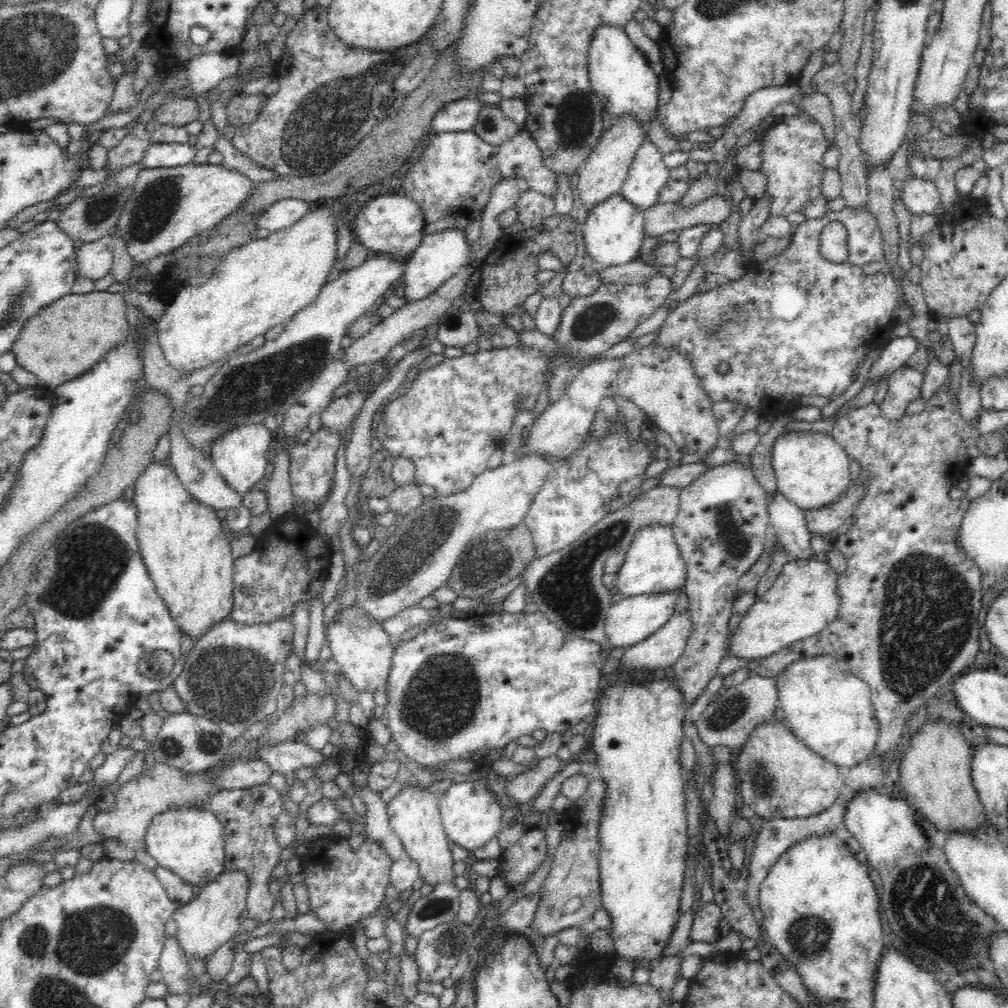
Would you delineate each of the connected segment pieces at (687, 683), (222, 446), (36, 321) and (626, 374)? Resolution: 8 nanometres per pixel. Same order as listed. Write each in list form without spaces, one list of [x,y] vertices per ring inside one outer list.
[[[737,458],[728,460],[724,464],[710,467],[688,486],[681,488],[679,511],[671,527],[684,561],[686,571],[684,588],[688,596],[688,615],[694,625],[684,654],[672,666],[674,674],[671,678],[684,695],[684,700],[691,705],[702,694],[710,679],[717,674],[718,666],[726,656],[725,650],[730,638],[728,623],[732,616],[739,578],[760,558],[760,554],[766,548],[766,535],[771,531],[766,511],[766,491],[756,480],[749,466]]]
[[[263,423],[252,425],[242,425],[220,434],[212,444],[210,444],[210,460],[218,469],[218,472],[224,477],[230,488],[242,494],[249,493],[250,488],[260,481],[265,473],[268,460],[268,448],[270,442],[275,439],[277,432],[272,432]]]
[[[92,291],[84,294],[66,294],[48,306],[40,308],[32,320],[28,318],[18,334],[18,338],[12,344],[10,351],[14,354],[16,365],[24,370],[32,372],[37,378],[37,387],[46,390],[54,390],[58,386],[74,380],[76,376],[90,370],[106,352],[108,348],[122,344],[126,336],[130,334],[130,326],[126,321],[126,302],[123,293],[110,293],[109,291]]]
[[[657,344],[636,347],[623,358],[623,368],[619,372],[617,383],[619,396],[641,408],[646,415],[646,423],[669,434],[682,454],[708,453],[714,447],[720,431],[712,412],[713,401],[697,379],[691,360],[679,350],[659,347]]]

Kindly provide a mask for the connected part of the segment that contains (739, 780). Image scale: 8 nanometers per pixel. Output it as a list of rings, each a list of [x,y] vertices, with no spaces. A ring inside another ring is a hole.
[[[776,720],[764,722],[748,734],[746,742],[733,751],[732,766],[740,798],[739,804],[750,813],[767,820],[806,818],[820,814],[836,802],[846,779],[842,768],[810,750],[784,724]]]

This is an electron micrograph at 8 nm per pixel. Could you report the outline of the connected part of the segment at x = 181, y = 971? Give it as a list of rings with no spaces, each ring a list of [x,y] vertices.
[[[166,937],[159,958],[159,969],[163,976],[162,980],[168,985],[168,994],[190,994],[189,962],[175,937]]]

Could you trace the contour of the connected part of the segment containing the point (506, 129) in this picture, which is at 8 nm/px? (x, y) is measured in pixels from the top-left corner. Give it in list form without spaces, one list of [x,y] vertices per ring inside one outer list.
[[[486,104],[478,111],[477,122],[473,132],[487,144],[499,146],[510,140],[523,128],[519,128],[510,118],[507,118],[496,105]]]

